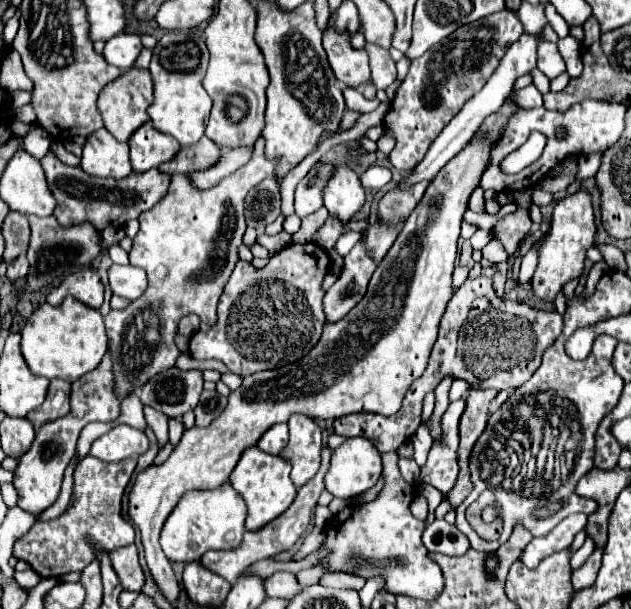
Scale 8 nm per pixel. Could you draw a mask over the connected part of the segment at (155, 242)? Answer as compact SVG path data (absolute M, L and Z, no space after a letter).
M262 136L256 140L256 146L254 146L254 148L256 148L256 150L254 150L254 156L252 156L252 160L250 160L248 164L244 164L244 166L238 168L234 174L230 174L228 178L224 178L222 182L218 182L216 186L212 186L212 188L208 188L208 190L196 188L196 186L190 182L190 178L184 176L184 174L172 174L172 184L170 184L170 188L168 188L168 194L166 194L154 208L150 208L148 212L144 212L144 214L138 218L138 220L140 220L140 232L136 234L134 246L132 246L132 250L130 250L130 264L132 264L132 266L140 266L140 268L146 270L148 282L150 282L150 284L148 284L148 290L144 292L144 296L140 296L138 300L134 300L126 310L122 310L122 312L110 310L110 314L104 318L106 334L108 334L110 350L112 350L112 360L114 360L116 392L120 394L120 398L124 398L128 392L138 392L146 380L150 380L150 378L156 376L158 372L162 372L162 370L166 370L166 368L172 368L172 366L176 364L176 360L178 360L178 356L180 356L180 350L174 346L172 336L176 334L176 330L178 330L178 320L180 320L184 314L194 312L194 314L199 316L202 322L210 326L216 323L216 304L218 304L218 298L220 298L220 294L222 294L222 290L224 290L224 286L226 286L226 282L228 282L228 278L230 278L230 274L232 274L232 270L234 270L234 266L236 266L236 262L238 262L238 246L242 244L242 236L244 236L244 232L246 232L244 198L246 198L246 194L248 194L248 190L250 190L252 186L256 186L256 184L260 184L264 178L272 176L272 160L268 160L268 158L264 156L264 138L262 138Z

